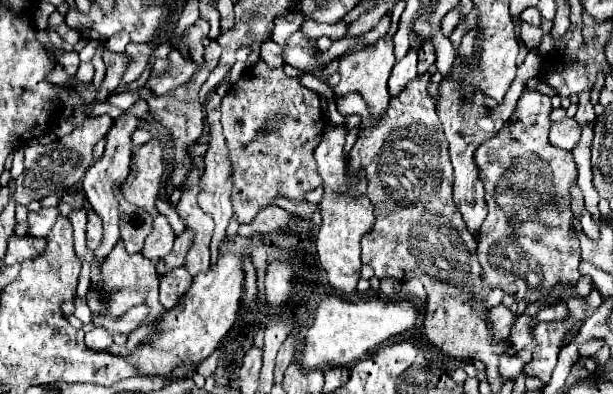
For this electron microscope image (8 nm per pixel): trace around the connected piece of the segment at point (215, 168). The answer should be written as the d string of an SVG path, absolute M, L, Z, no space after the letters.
M213 90L211 96L205 104L205 112L207 112L207 124L209 124L209 148L205 152L205 174L201 178L201 194L199 194L199 206L213 216L215 220L215 232L213 232L213 240L211 240L211 262L217 260L217 250L221 246L221 242L225 240L225 228L233 216L233 204L231 204L231 158L229 158L229 150L227 150L227 142L223 138L223 130L221 130L221 118L219 118L219 106L221 106L221 96Z

